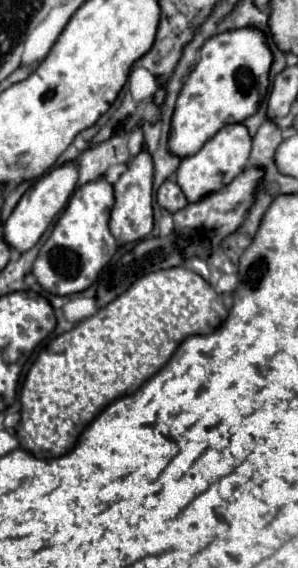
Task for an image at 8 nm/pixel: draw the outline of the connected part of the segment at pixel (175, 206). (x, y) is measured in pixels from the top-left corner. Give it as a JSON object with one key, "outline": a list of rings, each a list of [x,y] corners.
{"outline":[[[166,180],[166,182],[158,188],[156,200],[158,200],[158,204],[160,204],[162,208],[166,208],[168,212],[178,212],[178,210],[182,210],[182,208],[188,204],[188,200],[186,200],[186,196],[182,194],[180,186],[178,186],[176,182],[170,182],[170,180]]]}

